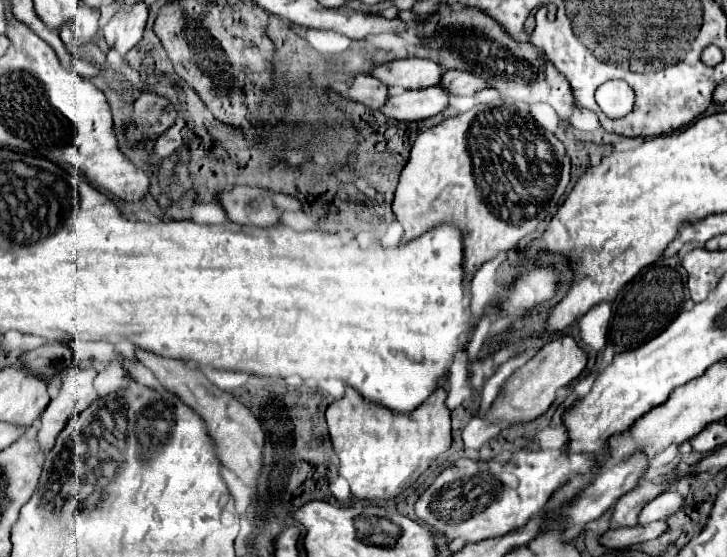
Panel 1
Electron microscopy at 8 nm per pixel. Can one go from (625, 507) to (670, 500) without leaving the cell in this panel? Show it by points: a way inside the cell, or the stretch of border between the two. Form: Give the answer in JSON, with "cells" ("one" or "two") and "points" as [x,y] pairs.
{"cells":"two","points":[[638,524],[638,516],[643,507],[657,495],[668,491],[671,486]]}

